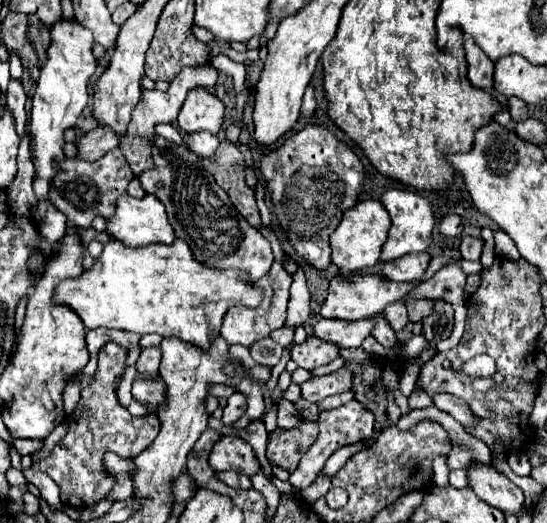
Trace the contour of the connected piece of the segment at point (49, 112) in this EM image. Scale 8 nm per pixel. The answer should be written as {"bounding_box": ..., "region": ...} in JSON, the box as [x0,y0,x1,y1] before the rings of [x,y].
{"bounding_box":[31,20,95,200],"region":[[[59,20],[51,28],[51,44],[47,48],[47,60],[41,68],[41,76],[37,80],[33,108],[31,108],[31,152],[35,162],[37,178],[33,182],[33,190],[37,200],[47,200],[51,190],[51,180],[57,170],[55,158],[63,158],[63,132],[73,126],[87,104],[87,82],[95,72],[95,56],[91,54],[93,36],[83,28],[77,20]]]}

